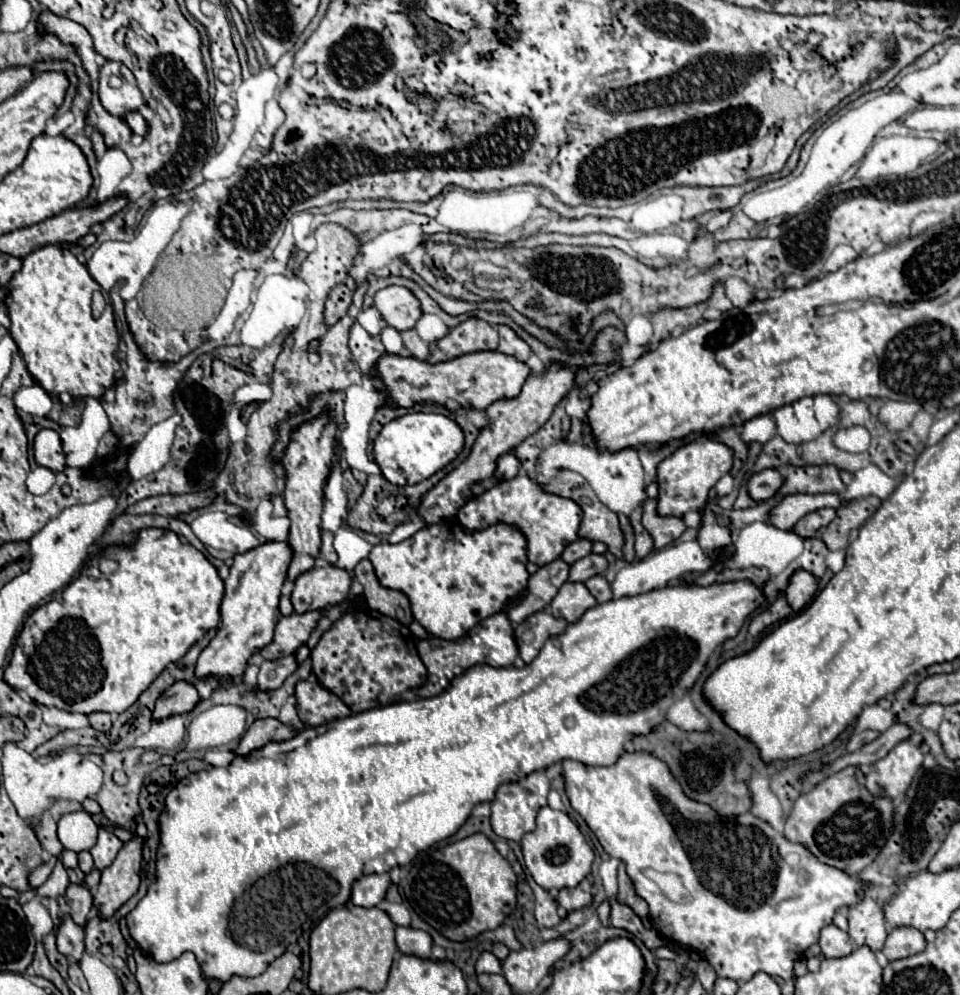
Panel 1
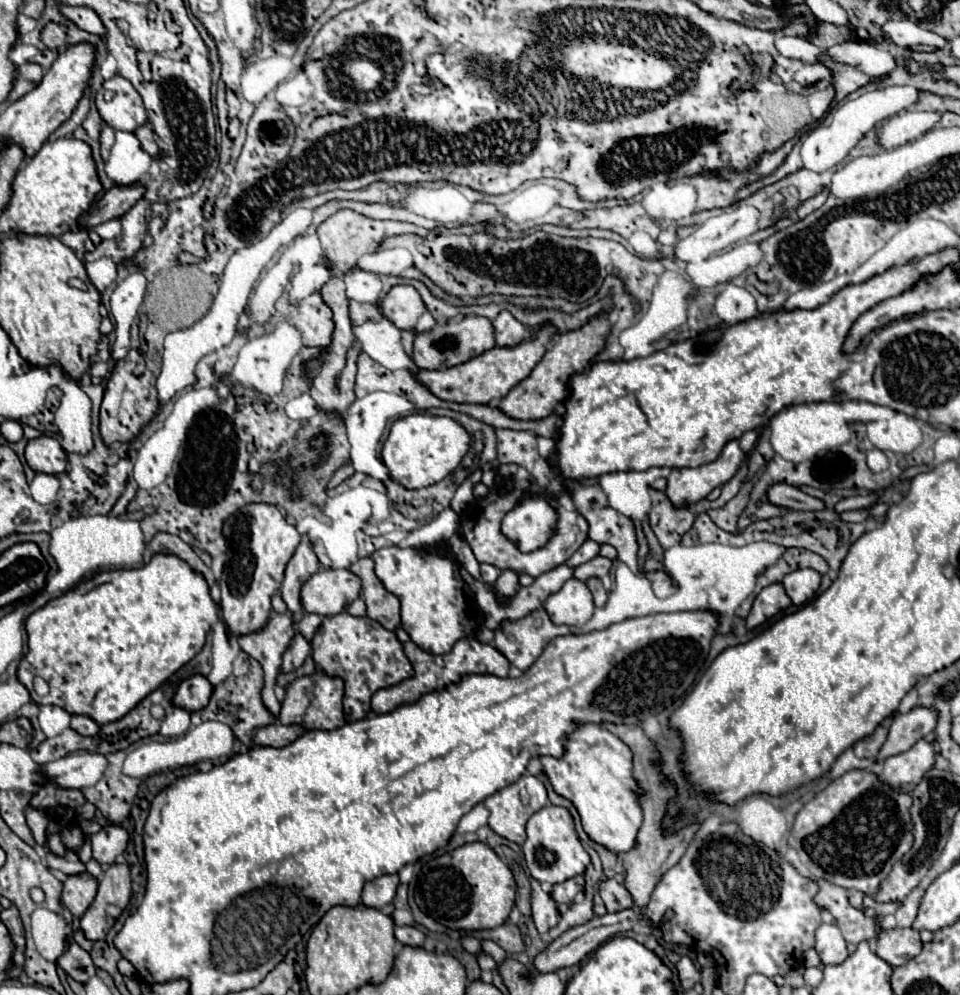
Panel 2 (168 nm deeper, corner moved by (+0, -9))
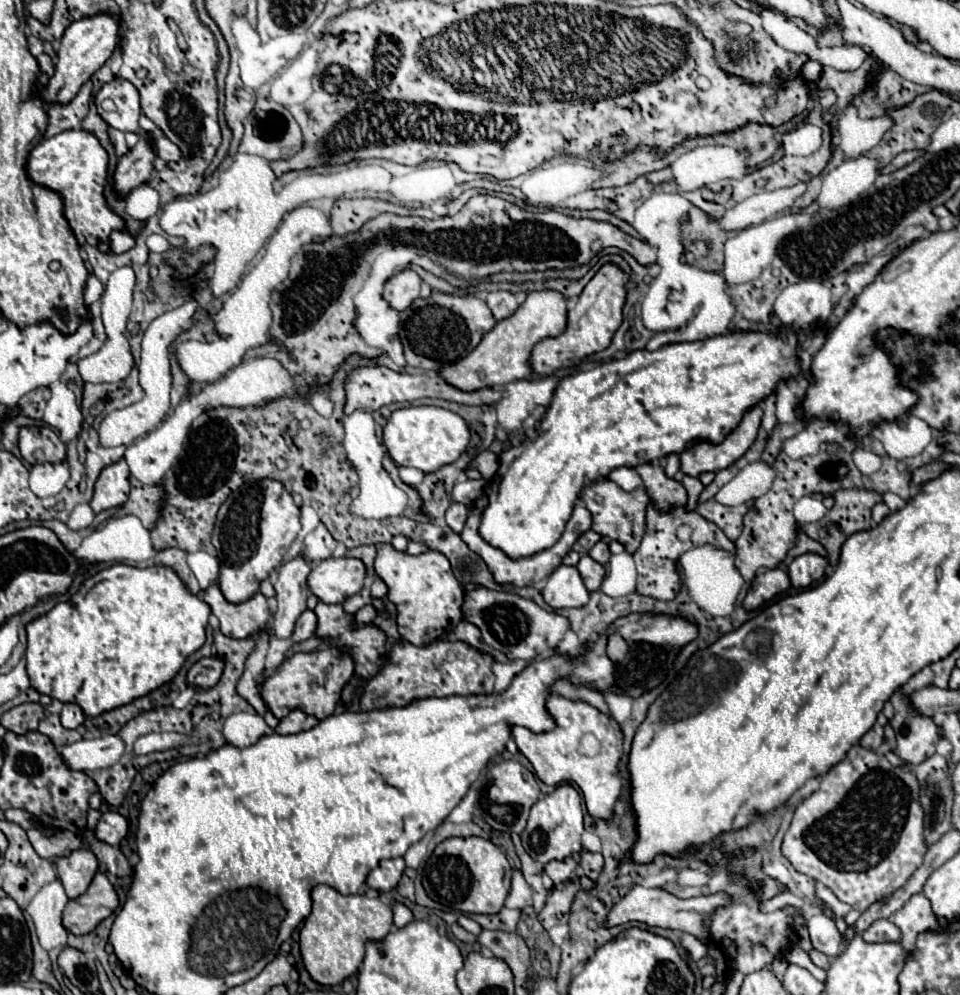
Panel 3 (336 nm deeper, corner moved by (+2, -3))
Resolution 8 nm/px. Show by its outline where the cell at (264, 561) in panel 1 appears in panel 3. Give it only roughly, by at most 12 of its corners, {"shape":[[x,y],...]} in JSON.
{"shape":[[278,480],[234,490],[212,544],[226,600],[240,604],[300,532]]}

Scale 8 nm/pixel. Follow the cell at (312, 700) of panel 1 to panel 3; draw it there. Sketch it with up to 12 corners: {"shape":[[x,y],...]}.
{"shape":[[340,646],[296,652],[266,672],[260,696],[278,720],[322,720],[352,678]]}

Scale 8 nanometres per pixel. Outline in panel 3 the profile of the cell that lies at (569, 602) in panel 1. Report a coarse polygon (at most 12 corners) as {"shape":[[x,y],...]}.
{"shape":[[558,566],[544,582],[544,602],[558,608],[588,604],[576,566]]}

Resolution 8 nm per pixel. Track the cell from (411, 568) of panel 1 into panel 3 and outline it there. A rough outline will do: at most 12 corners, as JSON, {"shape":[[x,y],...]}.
{"shape":[[376,546],[374,572],[398,630],[430,644],[462,620],[464,588],[444,554]]}

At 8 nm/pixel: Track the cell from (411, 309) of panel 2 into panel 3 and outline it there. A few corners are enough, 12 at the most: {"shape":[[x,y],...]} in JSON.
{"shape":[[414,270],[386,280],[384,300],[406,310],[420,296],[422,280]]}

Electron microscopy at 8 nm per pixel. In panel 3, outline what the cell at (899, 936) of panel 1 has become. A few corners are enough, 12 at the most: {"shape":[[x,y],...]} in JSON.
{"shape":[[876,920],[864,942],[896,942],[900,928],[890,920]]}

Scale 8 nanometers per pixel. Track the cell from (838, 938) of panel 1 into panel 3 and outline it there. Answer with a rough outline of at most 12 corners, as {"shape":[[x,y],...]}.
{"shape":[[826,914],[806,920],[812,946],[840,954],[842,934]]}

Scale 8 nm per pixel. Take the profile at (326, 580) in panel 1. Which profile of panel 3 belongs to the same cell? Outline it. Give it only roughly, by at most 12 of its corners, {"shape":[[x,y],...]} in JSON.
{"shape":[[326,558],[308,576],[312,594],[342,604],[364,586],[358,558]]}

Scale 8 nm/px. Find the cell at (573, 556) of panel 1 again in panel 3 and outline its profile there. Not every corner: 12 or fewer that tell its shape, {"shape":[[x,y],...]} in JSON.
{"shape":[[588,530],[574,542],[572,550],[580,556],[588,554],[600,538]]}

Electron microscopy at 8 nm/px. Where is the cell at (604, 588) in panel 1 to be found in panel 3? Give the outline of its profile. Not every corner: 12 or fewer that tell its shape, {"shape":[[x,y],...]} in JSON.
{"shape":[[588,554],[576,564],[590,592],[600,588],[606,574],[600,562]]}

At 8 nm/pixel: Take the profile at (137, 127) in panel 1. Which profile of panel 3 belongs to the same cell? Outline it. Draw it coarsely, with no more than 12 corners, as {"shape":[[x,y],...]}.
{"shape":[[152,136],[158,158],[178,162],[180,148],[166,136]]}

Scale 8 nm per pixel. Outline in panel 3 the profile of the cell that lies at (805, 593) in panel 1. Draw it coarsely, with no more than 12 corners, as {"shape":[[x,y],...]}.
{"shape":[[802,554],[788,566],[792,586],[806,588],[820,580],[828,560]]}

